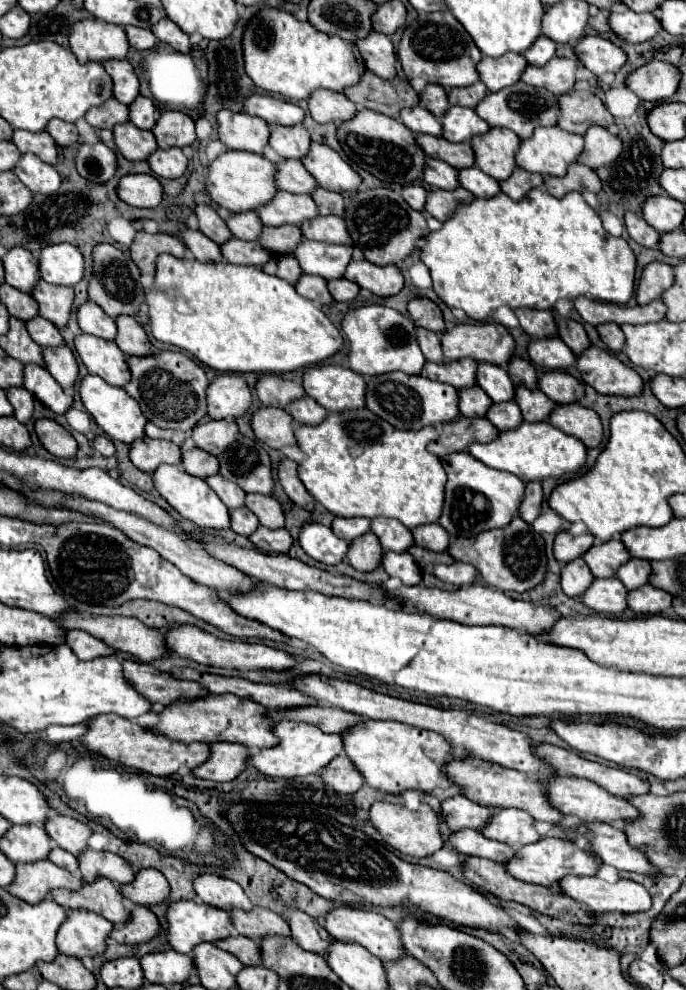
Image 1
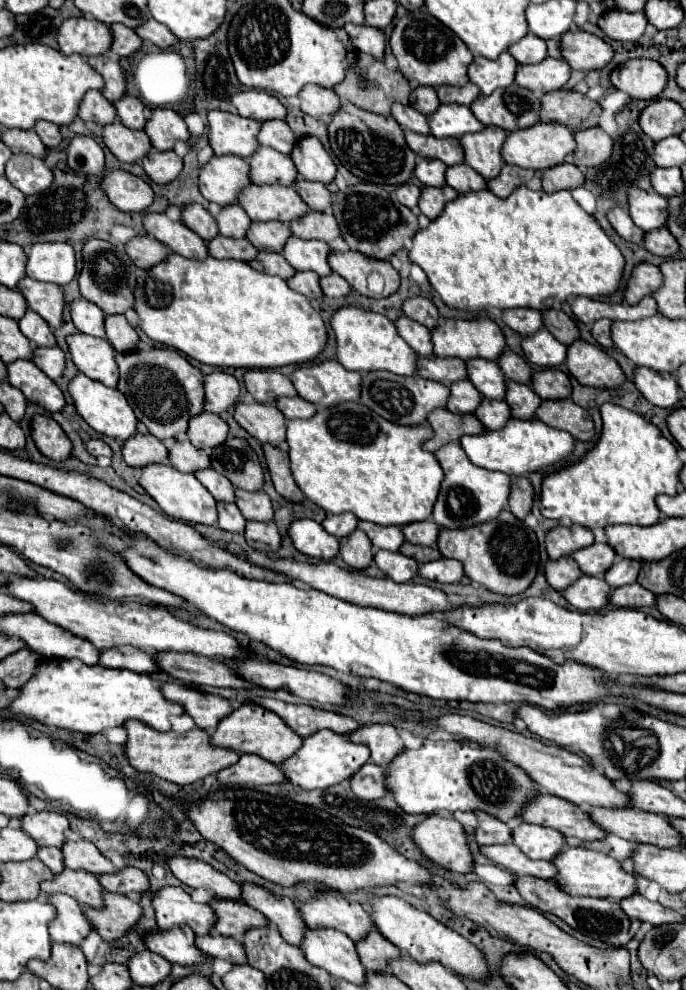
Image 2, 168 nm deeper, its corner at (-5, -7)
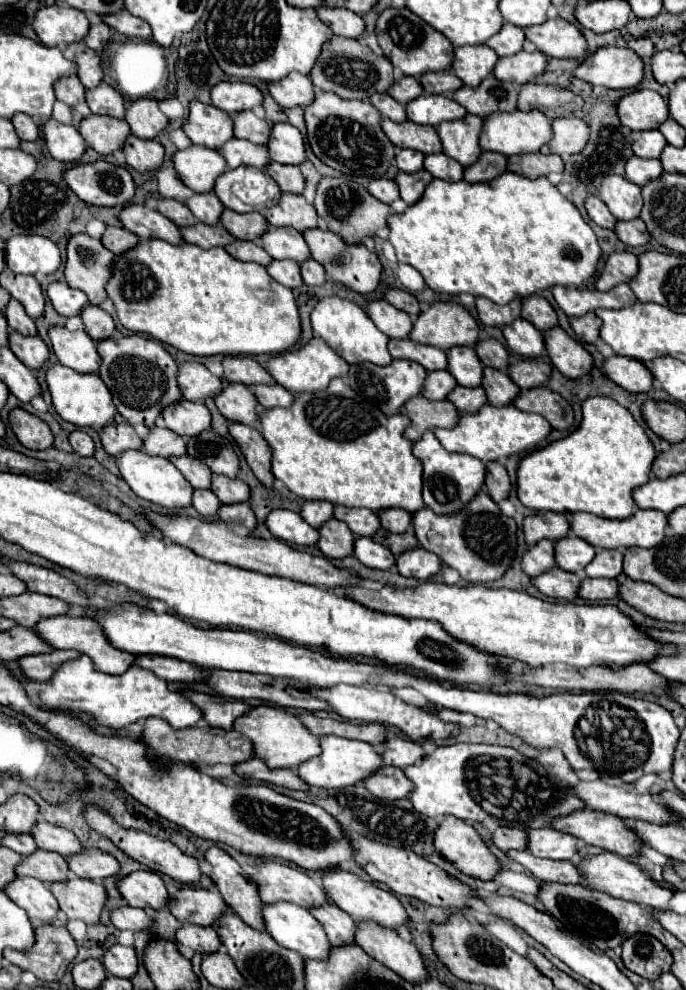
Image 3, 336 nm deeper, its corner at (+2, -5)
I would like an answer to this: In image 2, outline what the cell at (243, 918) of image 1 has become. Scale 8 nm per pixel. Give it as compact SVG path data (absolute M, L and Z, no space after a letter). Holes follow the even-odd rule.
M222 900L222 902L216 902L212 908L218 912L218 924L214 930L222 936L242 940L246 930L268 926L266 916L262 916L256 908L248 904L240 904L234 900Z

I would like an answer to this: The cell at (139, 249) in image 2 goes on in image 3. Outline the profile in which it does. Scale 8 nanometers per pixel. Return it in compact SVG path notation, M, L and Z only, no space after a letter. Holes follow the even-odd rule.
M107 226L105 232L103 232L103 236L101 236L101 242L113 254L121 254L121 252L129 250L133 244L137 244L139 238L135 234L131 234L129 230L125 230L125 228Z

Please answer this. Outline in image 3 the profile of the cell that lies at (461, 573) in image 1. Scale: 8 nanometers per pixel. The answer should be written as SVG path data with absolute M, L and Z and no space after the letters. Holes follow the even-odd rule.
M413 548L413 550L401 552L397 556L395 566L397 566L401 576L427 580L441 568L441 562L439 562L439 558L435 554L431 554L431 552L423 550L423 548Z

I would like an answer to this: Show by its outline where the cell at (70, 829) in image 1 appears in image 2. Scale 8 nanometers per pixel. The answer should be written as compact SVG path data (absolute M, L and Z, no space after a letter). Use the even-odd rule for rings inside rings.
M34 812L20 820L22 828L36 840L38 846L62 848L68 840L70 822L60 812Z

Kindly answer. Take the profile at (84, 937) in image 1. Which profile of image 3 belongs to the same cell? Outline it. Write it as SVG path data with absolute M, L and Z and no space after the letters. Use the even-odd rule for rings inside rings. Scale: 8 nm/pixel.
M17 876L5 888L5 894L23 910L27 910L31 922L57 922L59 904L41 880L29 876Z

